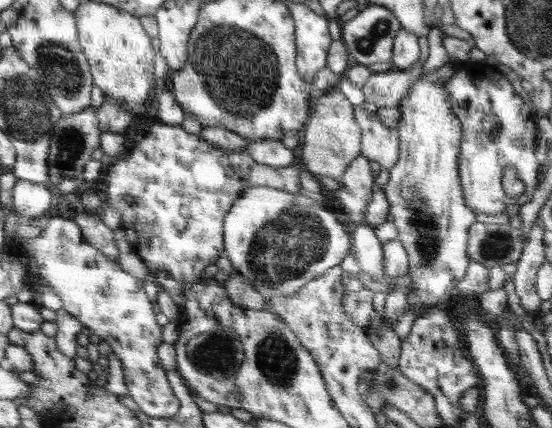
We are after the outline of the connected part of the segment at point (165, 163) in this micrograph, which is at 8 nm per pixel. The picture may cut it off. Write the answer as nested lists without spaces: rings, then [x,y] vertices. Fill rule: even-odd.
[[[158,121],[150,126],[146,136],[136,142],[126,154],[115,159],[104,169],[102,179],[107,183],[105,208],[114,208],[120,213],[121,230],[126,235],[130,249],[143,259],[150,274],[165,270],[182,284],[194,284],[204,280],[204,268],[215,264],[223,255],[223,225],[225,214],[241,198],[242,193],[255,186],[267,186],[290,194],[301,193],[300,171],[303,166],[296,161],[286,168],[272,168],[258,164],[248,156],[247,149],[227,151],[208,146],[201,136],[188,134],[181,126],[172,126]],[[125,197],[133,198],[130,202]]]

